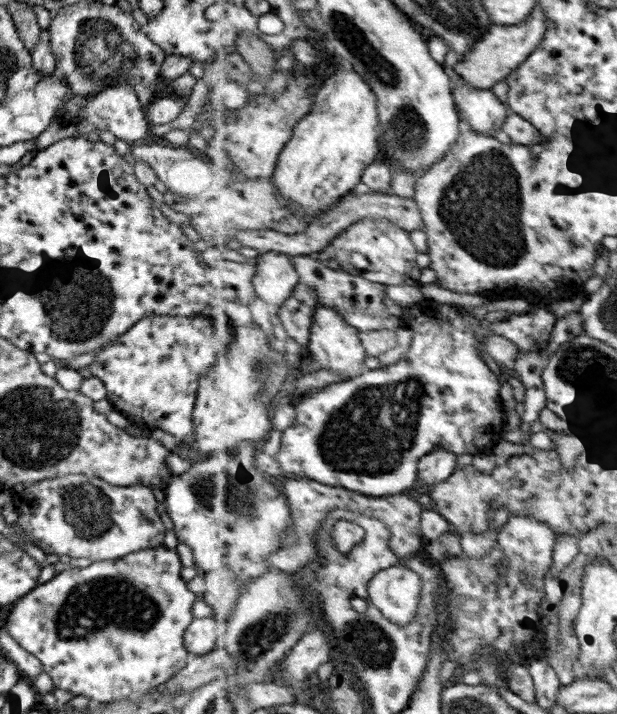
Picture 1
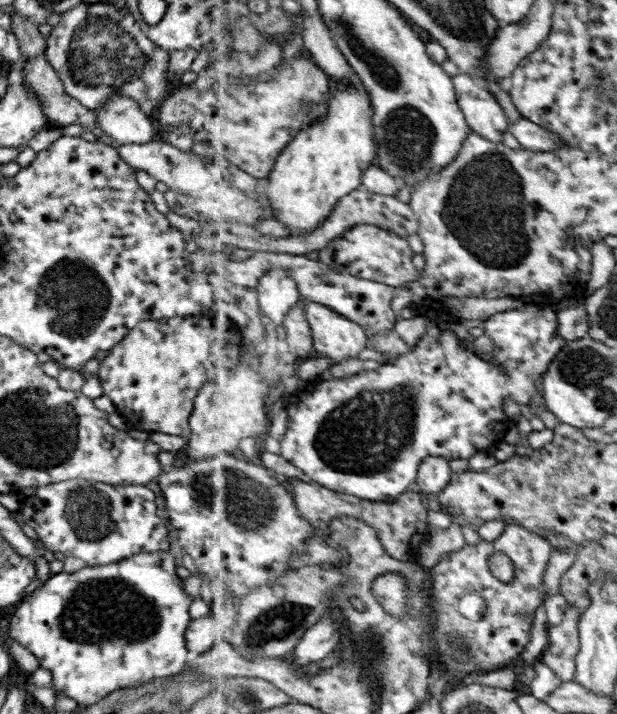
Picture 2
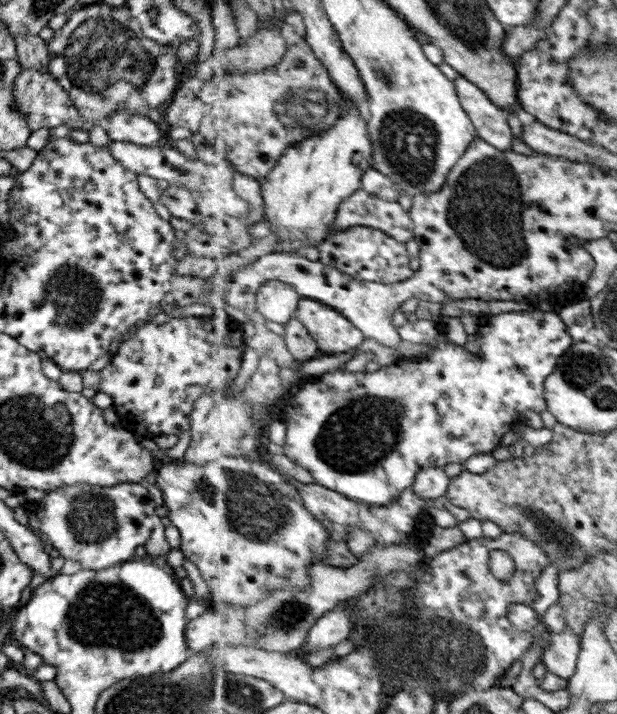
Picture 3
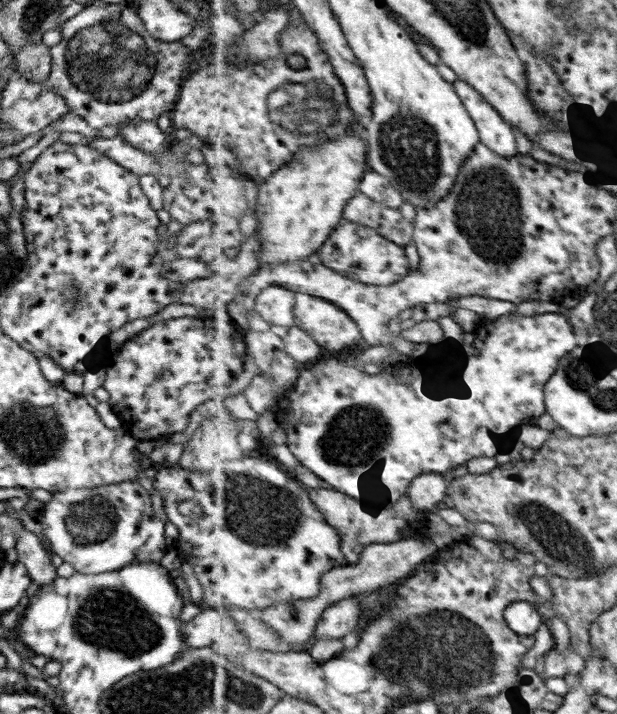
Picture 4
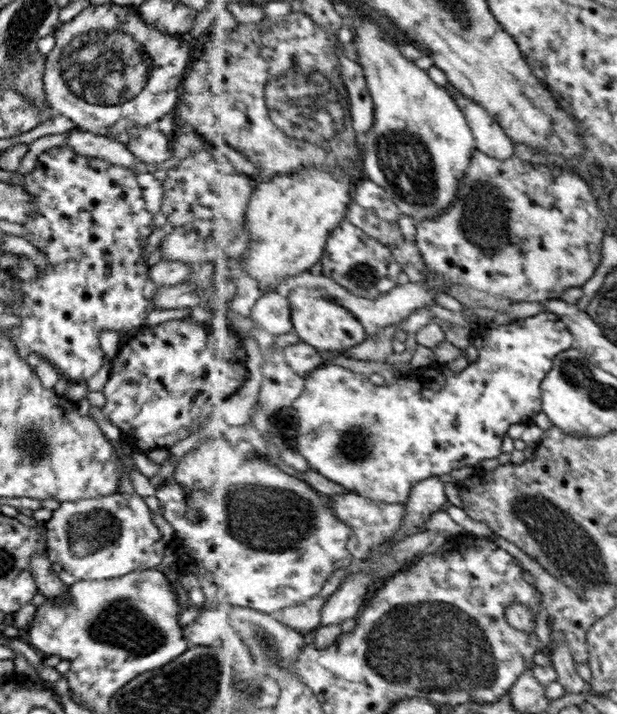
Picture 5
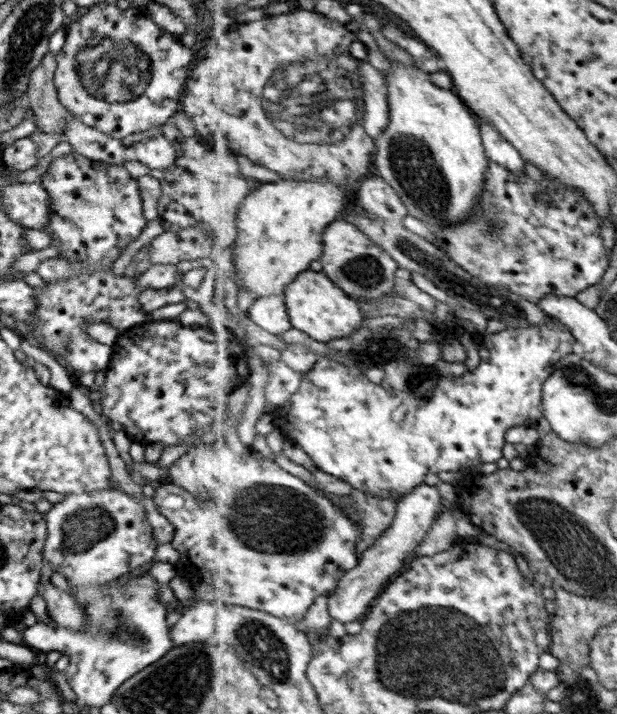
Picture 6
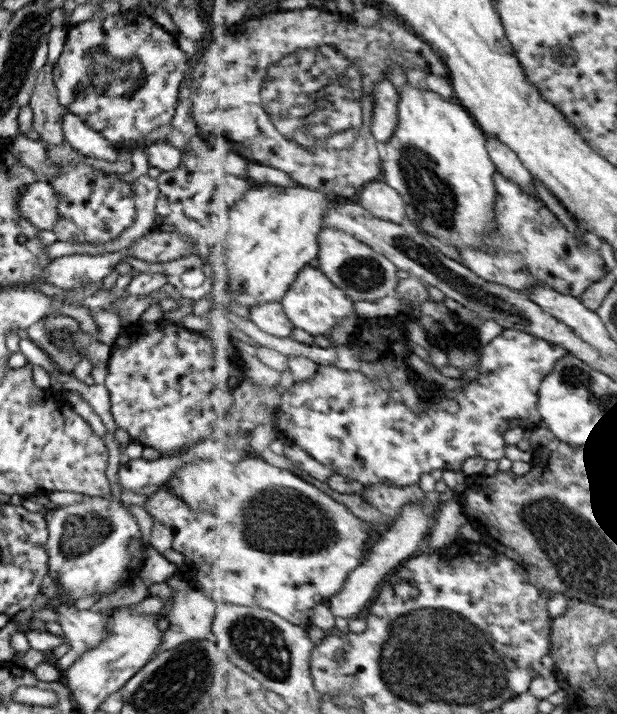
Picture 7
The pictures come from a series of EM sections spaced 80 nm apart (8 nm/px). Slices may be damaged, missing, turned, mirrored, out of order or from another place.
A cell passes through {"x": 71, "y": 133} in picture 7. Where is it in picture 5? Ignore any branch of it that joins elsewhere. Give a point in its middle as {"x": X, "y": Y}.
{"x": 85, "y": 144}

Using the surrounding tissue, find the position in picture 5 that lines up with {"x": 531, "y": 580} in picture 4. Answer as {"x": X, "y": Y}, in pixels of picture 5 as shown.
{"x": 529, "y": 579}

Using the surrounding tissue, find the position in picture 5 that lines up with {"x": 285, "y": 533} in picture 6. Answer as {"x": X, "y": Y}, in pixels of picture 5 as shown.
{"x": 287, "y": 534}

